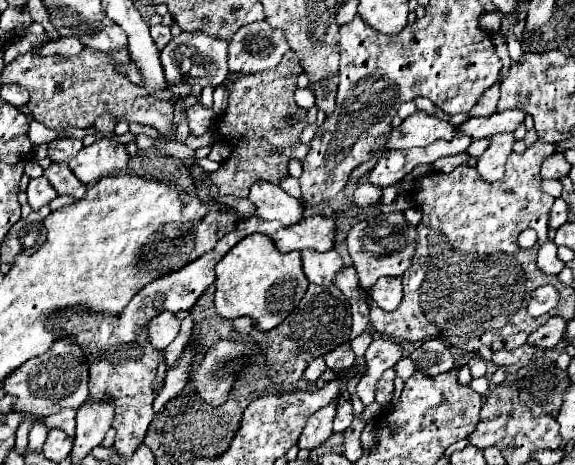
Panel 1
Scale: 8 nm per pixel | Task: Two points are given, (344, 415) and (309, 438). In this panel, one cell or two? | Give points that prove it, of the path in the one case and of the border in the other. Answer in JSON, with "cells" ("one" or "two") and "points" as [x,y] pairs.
{"cells":"two","points":[[334,433],[333,420],[336,414],[337,399]]}

